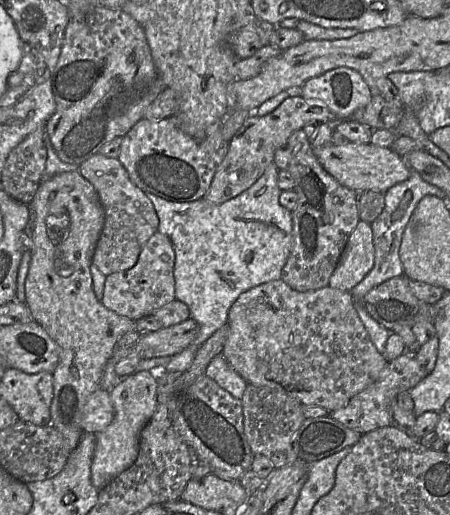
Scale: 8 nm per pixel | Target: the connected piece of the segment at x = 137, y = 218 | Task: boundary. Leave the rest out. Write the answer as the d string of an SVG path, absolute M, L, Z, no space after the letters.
M94 154L79 165L78 171L96 189L105 213L92 264L105 276L132 268L146 242L158 230L159 219L153 204L145 192L132 183L116 158Z

